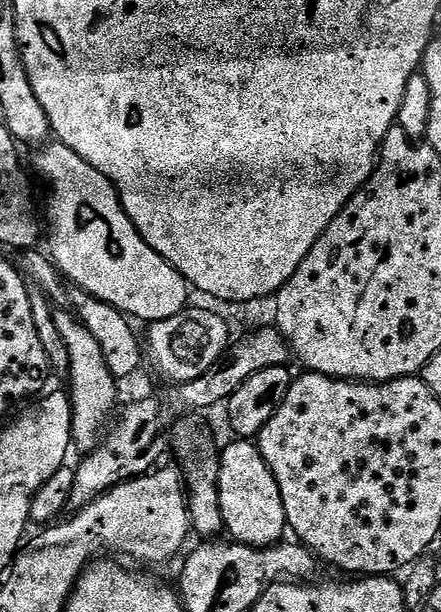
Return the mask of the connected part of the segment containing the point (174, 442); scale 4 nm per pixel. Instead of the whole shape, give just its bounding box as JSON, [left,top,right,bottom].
[169,417,224,537]

